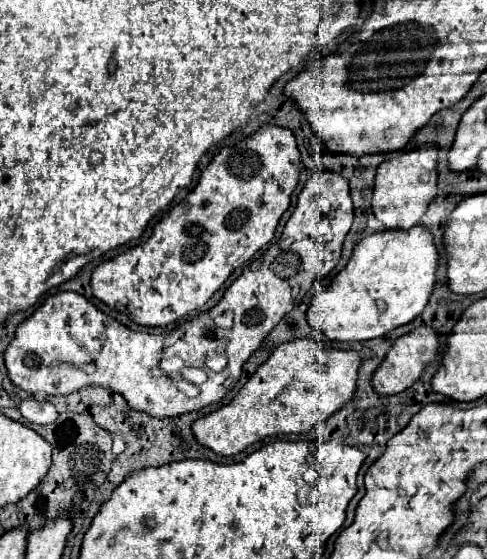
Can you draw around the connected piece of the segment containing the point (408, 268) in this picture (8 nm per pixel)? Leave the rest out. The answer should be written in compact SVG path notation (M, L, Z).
M424 225L368 235L354 247L348 265L332 279L332 285L316 295L308 309L308 321L332 341L384 337L422 313L436 285L438 259L434 237Z

